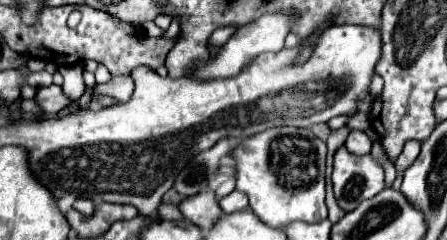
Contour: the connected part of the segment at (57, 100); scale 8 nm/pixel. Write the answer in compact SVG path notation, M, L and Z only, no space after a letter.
M51 84L51 86L47 86L47 88L39 88L35 100L37 100L37 104L39 104L47 114L57 114L59 110L63 110L63 108L67 108L67 106L73 104L71 98L67 98L67 96L63 94L61 86L55 86L55 84Z

